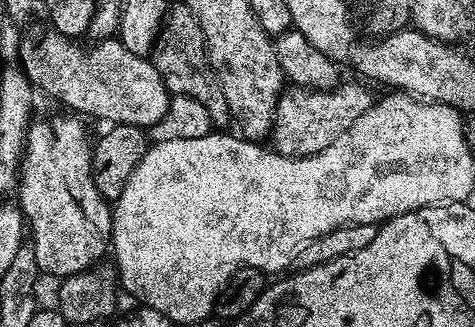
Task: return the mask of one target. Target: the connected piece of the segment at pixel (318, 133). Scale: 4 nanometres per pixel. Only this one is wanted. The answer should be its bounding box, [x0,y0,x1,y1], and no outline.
[269,82,372,159]

